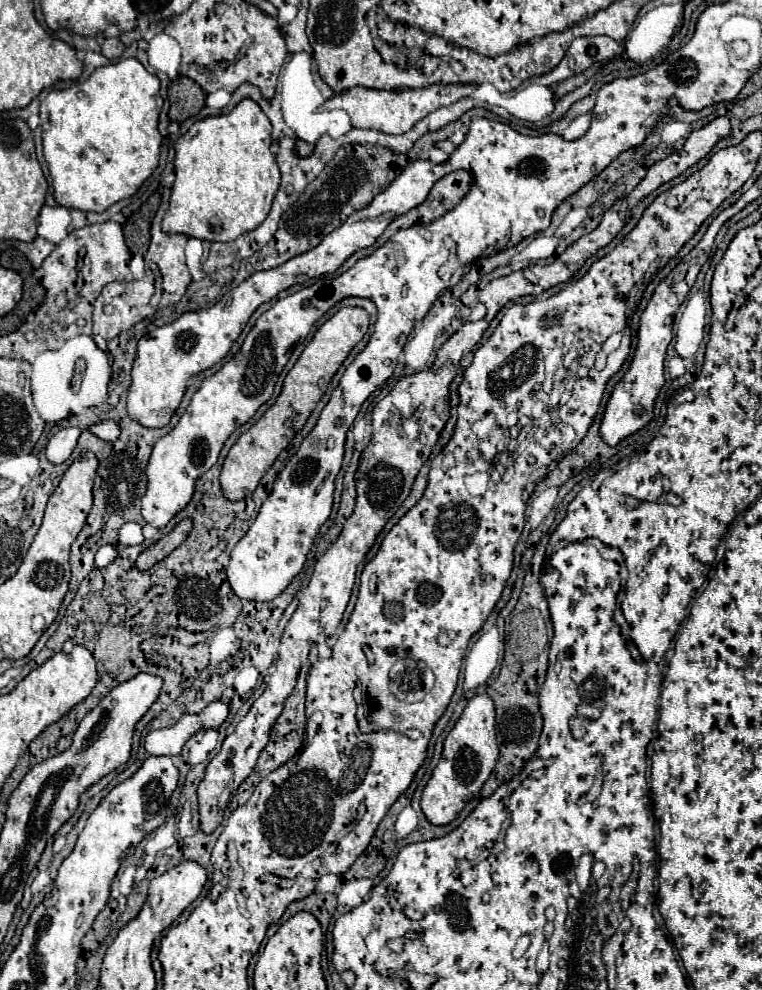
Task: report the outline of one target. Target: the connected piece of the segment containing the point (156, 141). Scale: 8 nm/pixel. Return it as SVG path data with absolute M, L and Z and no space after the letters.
M136 57L98 67L84 83L74 83L68 89L50 91L40 105L40 127L44 159L52 177L56 203L68 209L102 213L116 201L132 197L158 165L162 143L158 133L158 113L162 103L158 77L148 73Z

